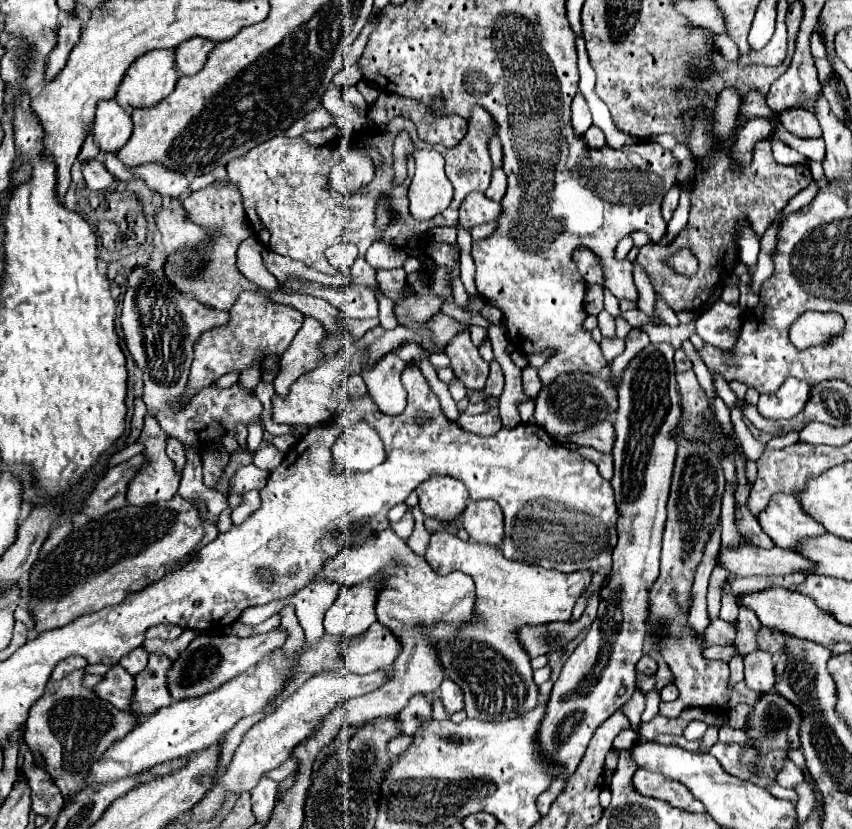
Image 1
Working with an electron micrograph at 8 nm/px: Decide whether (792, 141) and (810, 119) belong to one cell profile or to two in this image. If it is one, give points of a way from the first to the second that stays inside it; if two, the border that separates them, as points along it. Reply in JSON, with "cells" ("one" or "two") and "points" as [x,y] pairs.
{"cells":"two","points":[[776,118],[778,118],[779,121],[785,126],[785,131],[791,132],[794,136],[798,136],[798,138],[812,139],[815,137],[821,137]]}

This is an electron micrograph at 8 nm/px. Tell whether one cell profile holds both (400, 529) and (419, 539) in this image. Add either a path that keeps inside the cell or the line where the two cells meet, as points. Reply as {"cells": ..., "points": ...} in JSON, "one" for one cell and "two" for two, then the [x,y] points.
{"cells":"two","points":[[406,541],[411,536],[415,525],[414,516],[412,515],[412,512],[410,512],[409,510]]}

